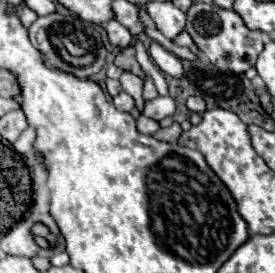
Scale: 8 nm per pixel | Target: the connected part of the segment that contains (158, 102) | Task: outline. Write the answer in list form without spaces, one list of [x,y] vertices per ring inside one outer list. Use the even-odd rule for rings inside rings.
[[[158,96],[158,98],[150,100],[150,102],[146,102],[144,116],[148,116],[148,118],[160,122],[162,118],[172,116],[174,110],[176,110],[176,106],[174,106],[174,100],[172,100],[170,96]]]

